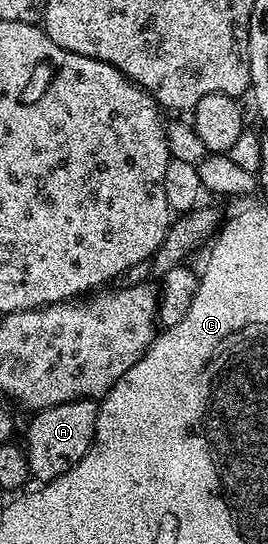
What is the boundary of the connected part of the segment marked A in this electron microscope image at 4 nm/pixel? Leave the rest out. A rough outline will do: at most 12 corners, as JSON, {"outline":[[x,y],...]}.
{"outline":[[98,404],[44,407],[25,431],[29,474],[50,483],[95,437]]}

